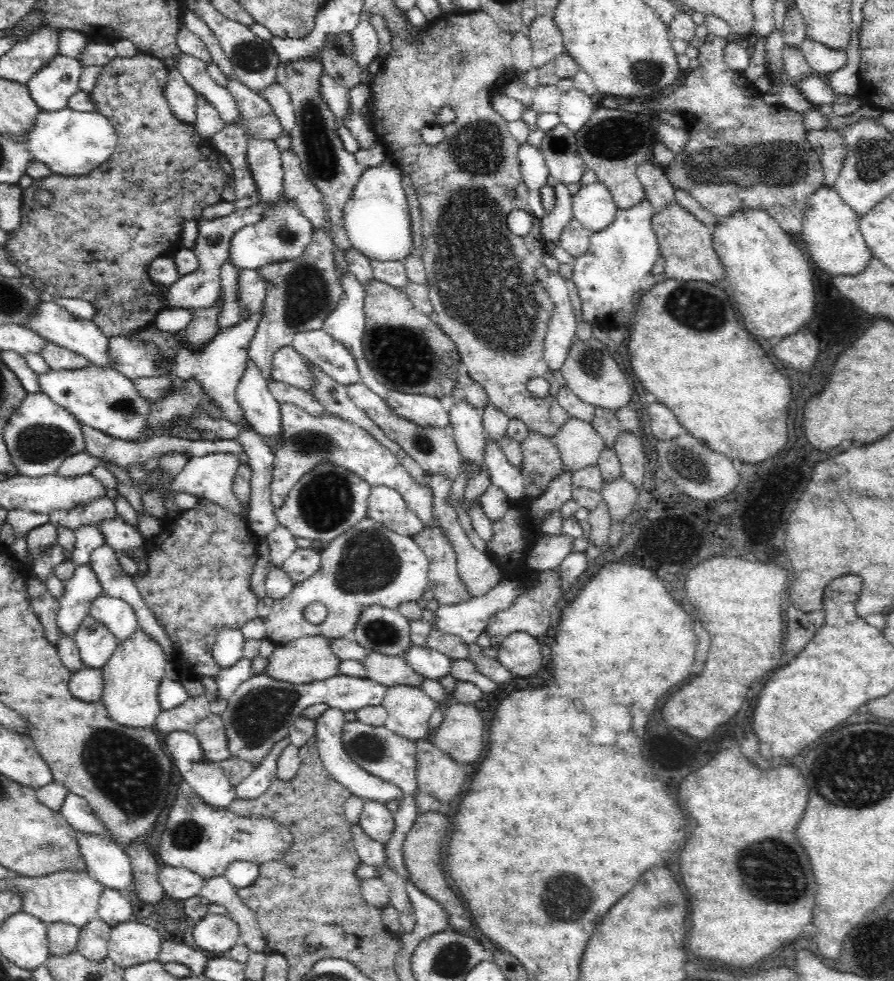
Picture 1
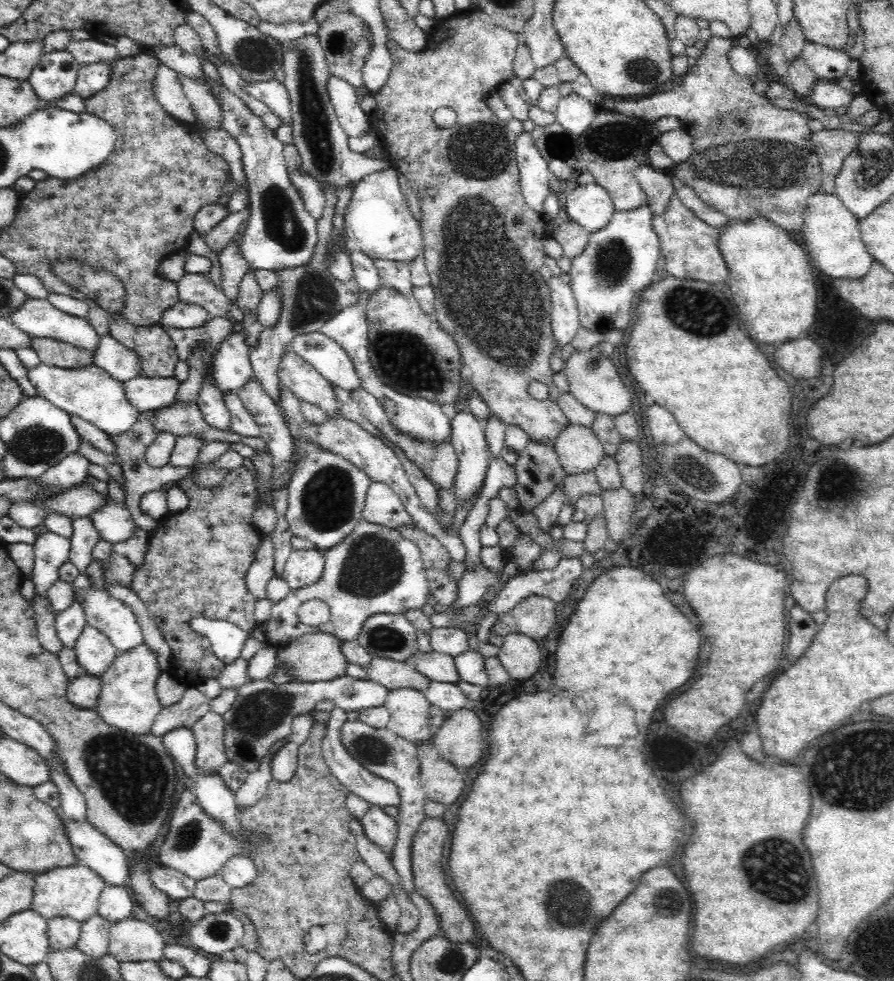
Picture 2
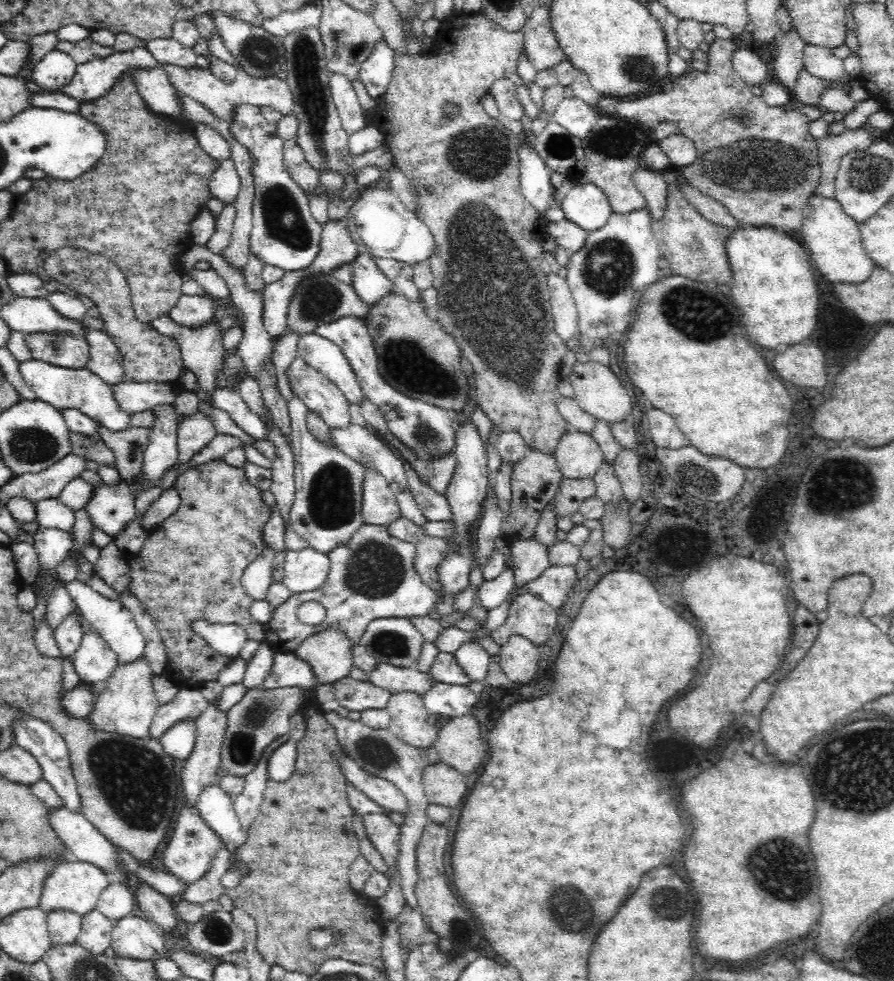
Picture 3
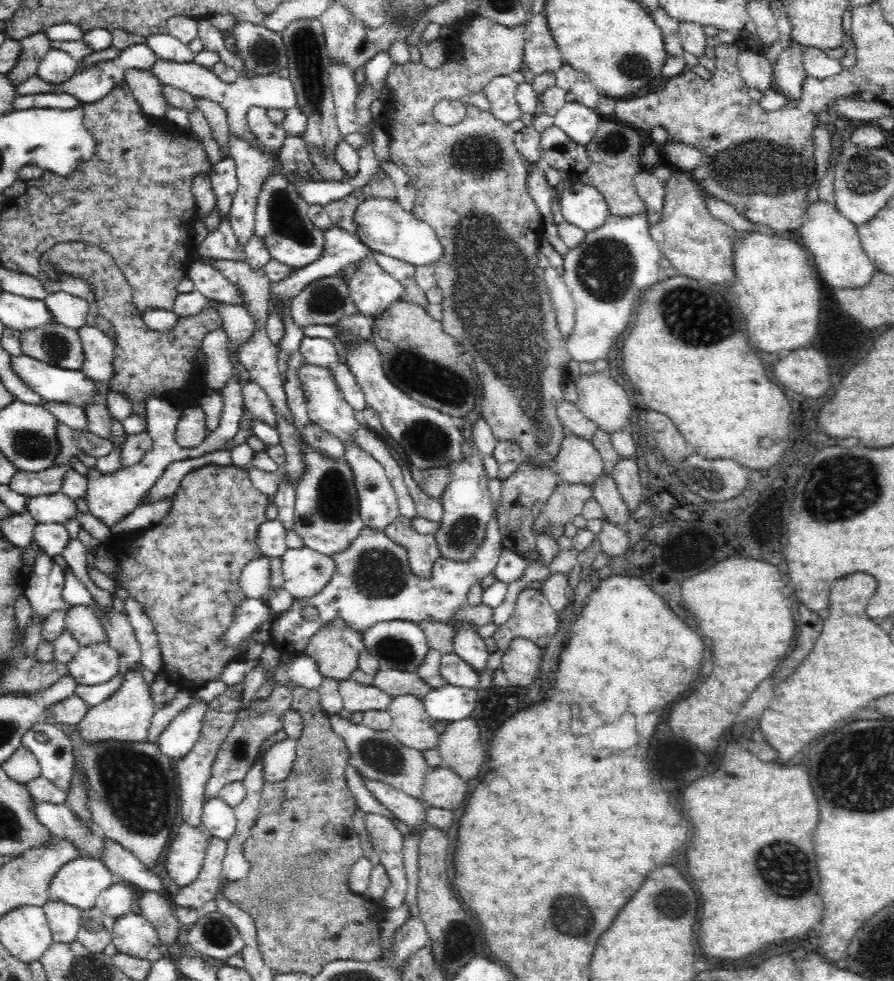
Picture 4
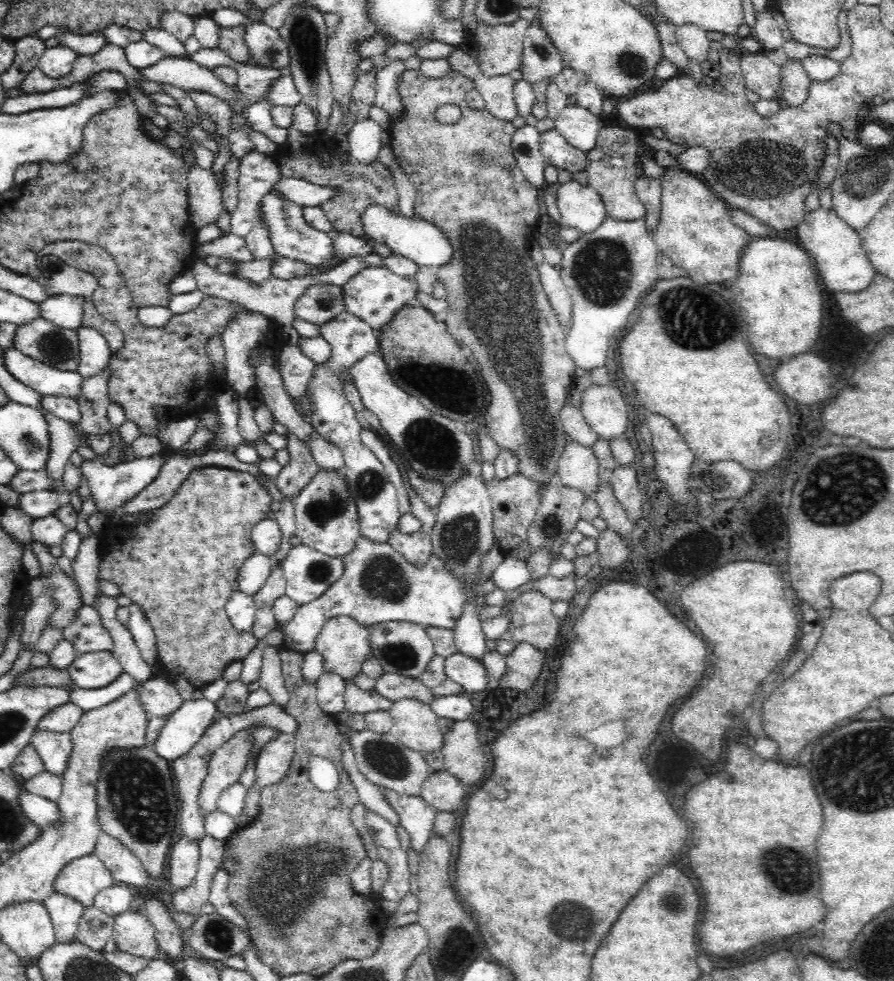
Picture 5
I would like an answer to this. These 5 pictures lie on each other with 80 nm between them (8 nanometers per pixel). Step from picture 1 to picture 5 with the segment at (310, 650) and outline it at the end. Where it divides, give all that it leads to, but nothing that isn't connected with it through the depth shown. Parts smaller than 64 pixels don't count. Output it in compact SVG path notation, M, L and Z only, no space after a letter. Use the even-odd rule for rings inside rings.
M341 615L325 623L312 650L322 655L324 672L353 679L361 671L362 662L372 655L370 637L370 628Z

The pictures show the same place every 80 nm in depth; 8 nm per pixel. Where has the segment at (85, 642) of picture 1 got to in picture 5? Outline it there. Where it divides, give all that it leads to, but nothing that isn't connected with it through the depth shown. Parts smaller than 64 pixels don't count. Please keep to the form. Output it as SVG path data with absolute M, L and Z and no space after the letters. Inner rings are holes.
M106 650L77 654L68 666L72 684L80 688L100 688L114 682L123 668L112 652Z

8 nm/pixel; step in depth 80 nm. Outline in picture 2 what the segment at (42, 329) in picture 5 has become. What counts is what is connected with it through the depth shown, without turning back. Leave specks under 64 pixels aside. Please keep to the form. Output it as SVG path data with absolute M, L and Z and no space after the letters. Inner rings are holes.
M32 338L31 347L38 353L38 356L41 358L41 362L45 365L51 365L56 368L65 368L65 369L79 369L93 364L92 353L84 350L73 347L72 345L64 342L58 342L50 338Z

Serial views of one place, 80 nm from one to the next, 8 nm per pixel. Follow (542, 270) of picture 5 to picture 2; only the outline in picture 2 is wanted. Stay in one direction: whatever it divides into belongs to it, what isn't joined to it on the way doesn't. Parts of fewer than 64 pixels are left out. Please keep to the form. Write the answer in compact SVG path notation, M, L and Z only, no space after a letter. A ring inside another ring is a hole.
M552 276L547 282L551 298L550 330L556 341L556 350L550 359L550 368L560 372L565 366L562 350L570 344L581 326L579 310L572 287L565 284L560 277Z

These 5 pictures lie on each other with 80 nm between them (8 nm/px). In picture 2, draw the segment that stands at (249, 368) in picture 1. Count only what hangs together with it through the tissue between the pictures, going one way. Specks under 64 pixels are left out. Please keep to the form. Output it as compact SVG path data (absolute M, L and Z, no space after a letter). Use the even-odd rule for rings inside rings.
M254 375L250 376L246 384L240 386L235 392L244 405L244 409L254 417L253 421L258 425L258 437L262 438L267 450L272 455L274 472L271 479L274 487L289 485L288 480L292 480L292 478L288 473L288 461L286 460L290 458L290 452L292 452L292 437L290 437L290 431L288 431L283 415L279 410L279 405L270 395L265 394L263 386L259 384Z

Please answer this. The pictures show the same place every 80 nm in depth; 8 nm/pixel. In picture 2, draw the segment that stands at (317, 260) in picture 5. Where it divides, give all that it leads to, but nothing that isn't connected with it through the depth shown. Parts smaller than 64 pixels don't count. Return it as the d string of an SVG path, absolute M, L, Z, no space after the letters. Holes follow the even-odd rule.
M177 45L162 48L162 50L147 50L148 54L158 59L162 65L172 68L178 75L195 82L209 84L218 105L222 109L221 128L231 134L241 147L243 169L247 176L249 189L250 220L244 224L244 232L238 240L238 251L248 268L262 270L282 270L290 266L306 264L312 258L316 238L318 237L318 221L304 209L304 203L298 191L290 184L283 145L277 140L274 131L264 127L262 119L252 115L248 105L240 95L232 93L223 83L207 80L201 59L194 54L183 52Z

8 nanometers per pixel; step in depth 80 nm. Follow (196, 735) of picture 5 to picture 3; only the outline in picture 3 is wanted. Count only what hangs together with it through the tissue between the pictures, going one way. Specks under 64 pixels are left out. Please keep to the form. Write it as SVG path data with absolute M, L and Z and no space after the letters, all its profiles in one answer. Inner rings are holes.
M190 720L177 722L162 734L159 741L167 754L181 765L186 762L195 747L194 722Z

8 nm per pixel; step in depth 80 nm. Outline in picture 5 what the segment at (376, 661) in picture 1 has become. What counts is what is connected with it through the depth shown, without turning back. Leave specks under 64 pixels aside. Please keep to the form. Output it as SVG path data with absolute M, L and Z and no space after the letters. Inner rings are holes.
M383 671L382 676L376 678L375 689L383 696L383 698L391 700L392 703L402 698L412 698L419 700L424 704L429 704L434 698L434 693L425 684L422 684L422 681L418 677L402 676L395 672Z

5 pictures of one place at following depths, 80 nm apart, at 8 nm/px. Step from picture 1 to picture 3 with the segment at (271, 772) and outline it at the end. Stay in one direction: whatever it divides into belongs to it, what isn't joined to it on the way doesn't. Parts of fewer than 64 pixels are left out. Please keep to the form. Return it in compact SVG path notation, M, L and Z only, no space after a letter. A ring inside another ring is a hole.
M278 736L276 740L273 740L264 748L262 758L260 758L256 768L245 775L245 784L242 790L240 790L240 794L236 794L232 798L235 813L240 818L239 823L242 825L243 830L248 831L250 824L254 822L254 818L260 810L265 788L269 781L268 760L274 750L284 743L286 739L286 736Z

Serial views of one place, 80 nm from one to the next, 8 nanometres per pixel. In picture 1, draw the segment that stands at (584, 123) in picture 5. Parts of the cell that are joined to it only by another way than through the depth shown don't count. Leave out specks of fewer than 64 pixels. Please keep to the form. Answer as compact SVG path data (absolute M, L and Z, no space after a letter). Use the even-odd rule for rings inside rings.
M572 86L561 92L557 113L562 123L572 132L578 132L598 105L597 98Z

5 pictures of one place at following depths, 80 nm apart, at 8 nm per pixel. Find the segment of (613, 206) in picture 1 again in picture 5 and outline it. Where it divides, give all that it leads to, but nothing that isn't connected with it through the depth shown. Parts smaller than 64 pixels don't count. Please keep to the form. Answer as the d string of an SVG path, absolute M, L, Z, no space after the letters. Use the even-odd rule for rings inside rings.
M575 180L560 185L557 205L561 214L560 223L576 228L583 234L594 232L607 217L605 204L597 191Z

